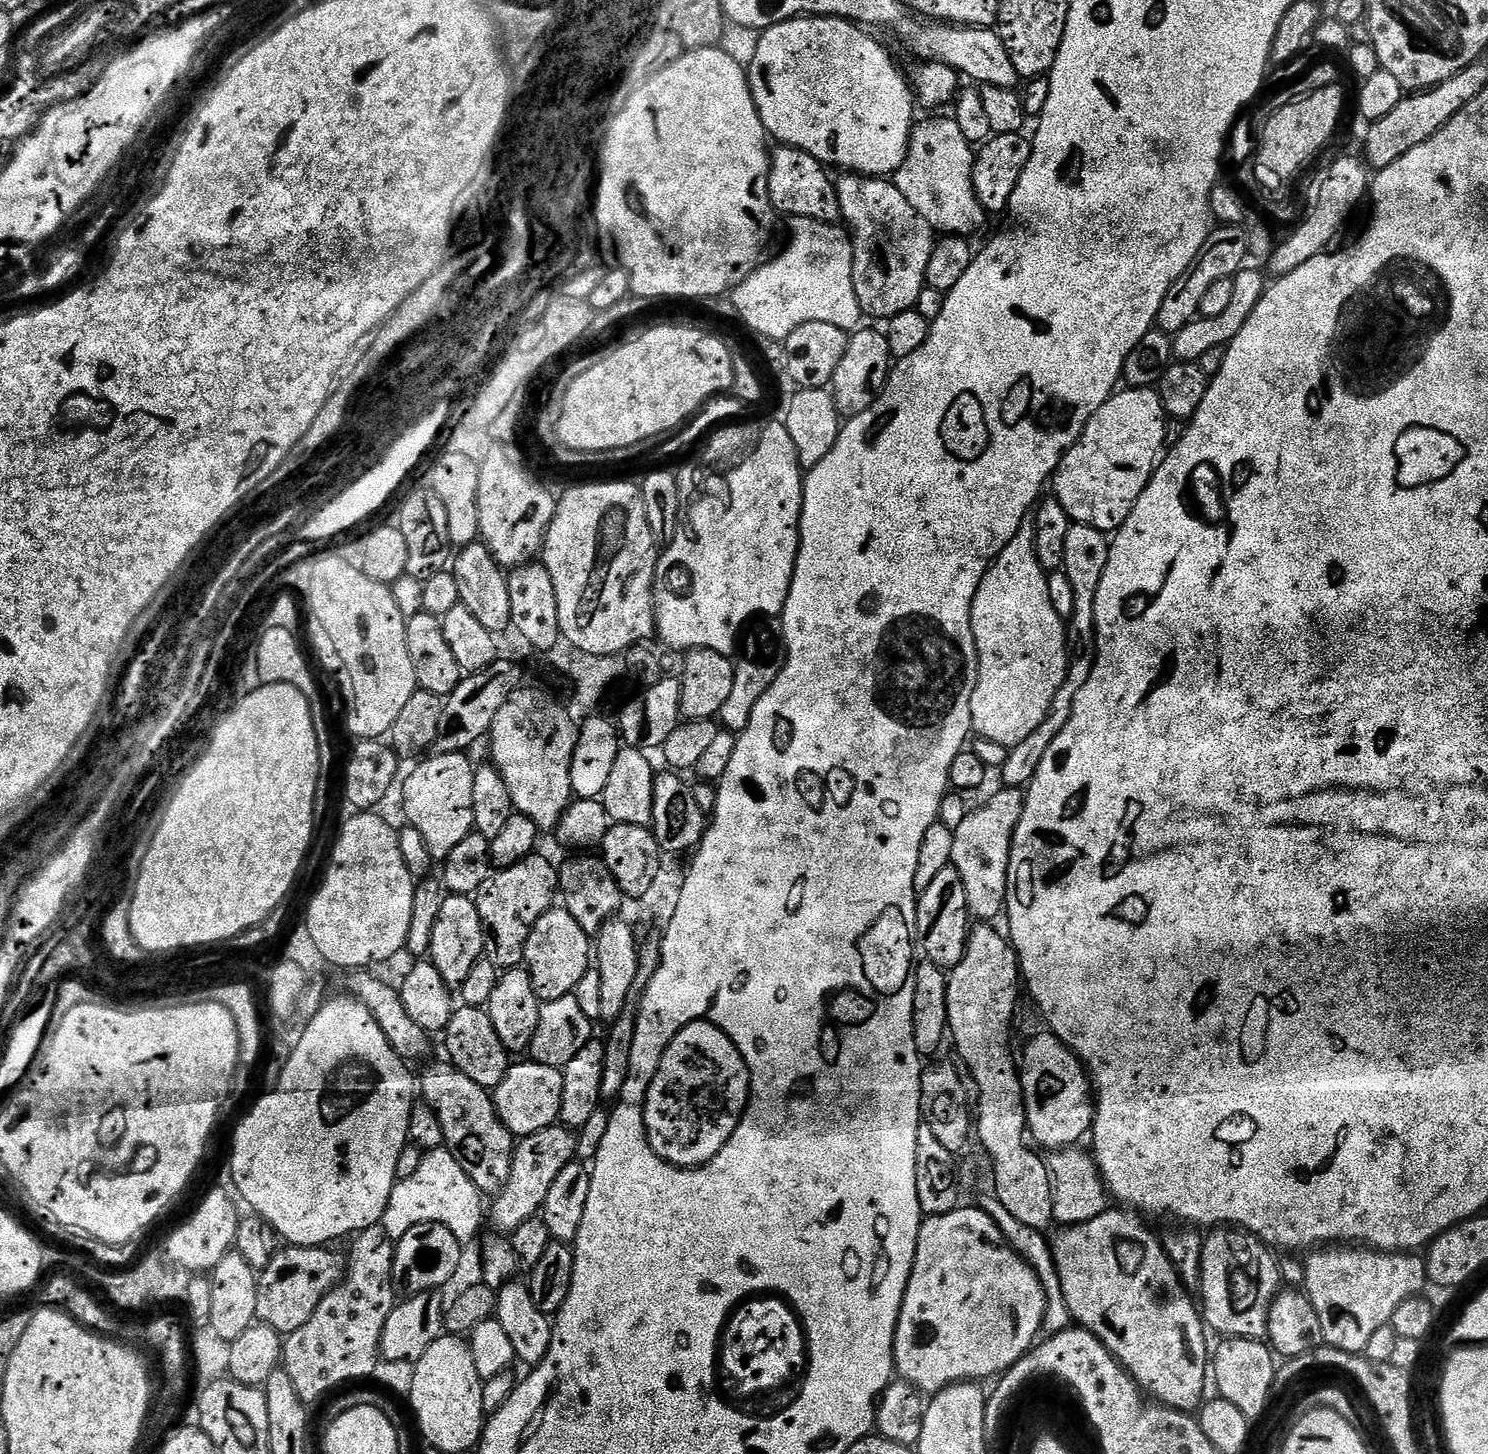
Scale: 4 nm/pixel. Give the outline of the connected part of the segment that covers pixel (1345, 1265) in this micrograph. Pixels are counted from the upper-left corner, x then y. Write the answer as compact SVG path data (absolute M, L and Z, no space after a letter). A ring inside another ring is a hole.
M1324 1246L1313 1251L1308 1261L1303 1261L1303 1291L1318 1316L1319 1335L1323 1343L1338 1351L1360 1354L1365 1351L1374 1330L1389 1327L1394 1310L1412 1297L1419 1297L1426 1285L1424 1261L1419 1255L1402 1252L1369 1250L1364 1246Z

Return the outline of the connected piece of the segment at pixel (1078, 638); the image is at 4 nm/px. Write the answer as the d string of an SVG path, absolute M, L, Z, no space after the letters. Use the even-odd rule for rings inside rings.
M1075 522L1068 525L1066 538L1062 546L1062 562L1060 563L1060 568L1070 582L1070 590L1074 594L1074 604L1070 617L1070 644L1072 649L1068 677L1062 682L1058 694L1054 694L1054 702L1050 702L1050 710L1038 726L1038 730L1034 730L1034 734L1022 738L1022 742L1018 742L1014 747L1008 749L1006 762L998 770L998 776L1000 776L1002 782L1000 784L1005 789L1023 789L1032 781L1038 762L1042 762L1042 754L1046 754L1046 750L1050 750L1050 742L1054 742L1054 738L1058 738L1062 726L1066 726L1066 722L1070 718L1074 694L1078 694L1078 690L1082 690L1082 686L1086 686L1086 678L1090 678L1092 663L1096 660L1092 614L1098 582L1102 580L1102 570L1106 568L1109 543L1109 537L1094 526L1086 526Z

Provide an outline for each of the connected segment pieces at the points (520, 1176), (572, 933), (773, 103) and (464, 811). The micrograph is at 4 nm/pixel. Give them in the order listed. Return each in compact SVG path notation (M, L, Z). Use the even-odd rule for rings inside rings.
M563 1126L538 1130L538 1134L523 1137L513 1147L508 1176L492 1204L492 1224L497 1233L509 1234L528 1219L535 1217L546 1202L547 1191L563 1167L574 1160L576 1136Z
M563 906L549 908L546 914L542 914L542 918L538 918L538 922L534 922L534 926L526 938L522 967L534 986L534 994L545 1004L554 1002L554 998L571 996L575 993L578 982L582 982L582 974L586 974L590 967L590 940L580 929L578 922L574 922L574 918L570 918L570 914Z
M806 16L795 20L787 20L776 24L772 28L763 29L759 33L760 41L752 52L752 61L747 61L746 75L748 78L748 89L752 92L752 101L756 107L758 118L762 122L765 133L772 136L781 145L789 148L797 148L806 154L813 156L825 166L833 164L836 168L844 168L845 173L859 174L873 178L888 178L900 169L904 161L904 154L908 144L908 135L914 127L912 120L912 104L914 105L914 92L906 81L906 76L896 69L895 64L890 60L886 49L882 48L861 25L850 21L840 20L836 16Z
M462 752L454 754L432 754L421 759L420 764L404 780L404 816L407 823L426 842L426 850L433 861L442 862L462 842L462 838L473 835L472 795L474 794L474 764Z

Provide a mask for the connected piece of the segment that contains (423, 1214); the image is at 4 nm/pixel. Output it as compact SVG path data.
M441 1146L425 1151L420 1158L418 1170L410 1174L410 1178L397 1180L392 1188L390 1198L386 1202L384 1217L379 1222L388 1239L395 1242L419 1224L437 1224L450 1230L454 1238L477 1239L480 1230L480 1200L482 1193L476 1189L474 1182L458 1166L458 1162L452 1157L447 1148Z

